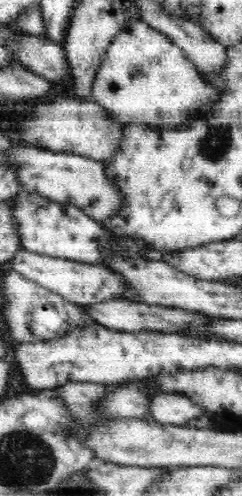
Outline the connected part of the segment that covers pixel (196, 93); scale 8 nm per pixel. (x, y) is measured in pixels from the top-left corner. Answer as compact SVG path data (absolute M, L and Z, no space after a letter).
M139 18L130 19L123 28L110 42L93 83L92 99L106 110L110 121L120 125L138 123L164 127L180 126L200 118L201 111L207 111L214 106L218 98L215 87L204 82L203 74L198 72L186 58L182 48L174 45L166 34L152 29Z

